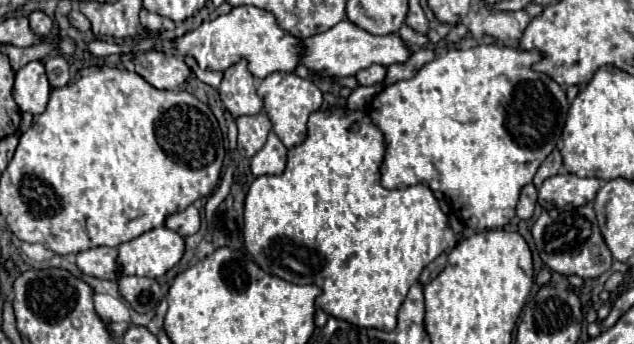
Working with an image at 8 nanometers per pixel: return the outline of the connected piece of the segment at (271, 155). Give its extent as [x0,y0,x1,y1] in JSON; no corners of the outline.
[251,132,287,176]

